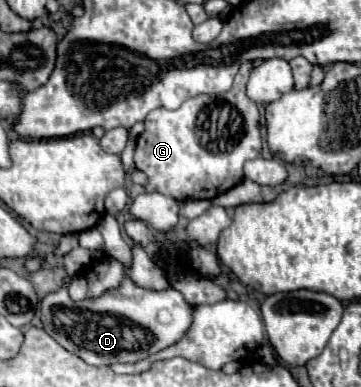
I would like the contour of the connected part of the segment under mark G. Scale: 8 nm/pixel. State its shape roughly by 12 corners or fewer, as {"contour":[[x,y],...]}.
{"contour":[[229,92],[157,108],[137,138],[149,192],[213,200],[261,154],[259,110]]}

